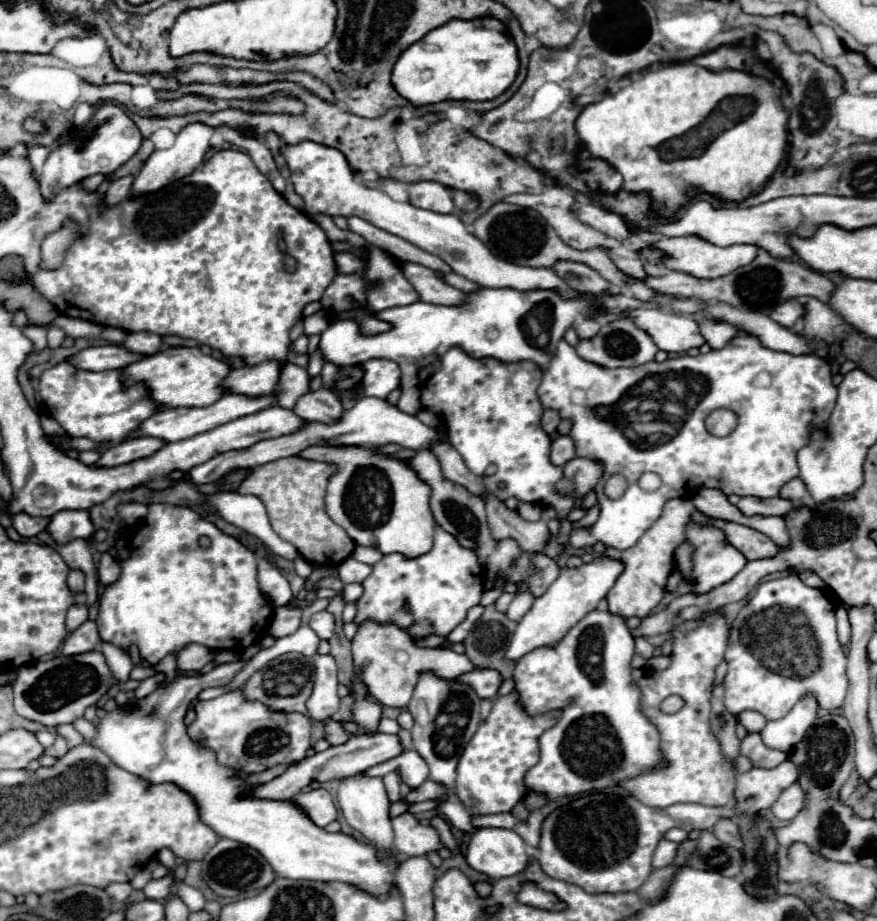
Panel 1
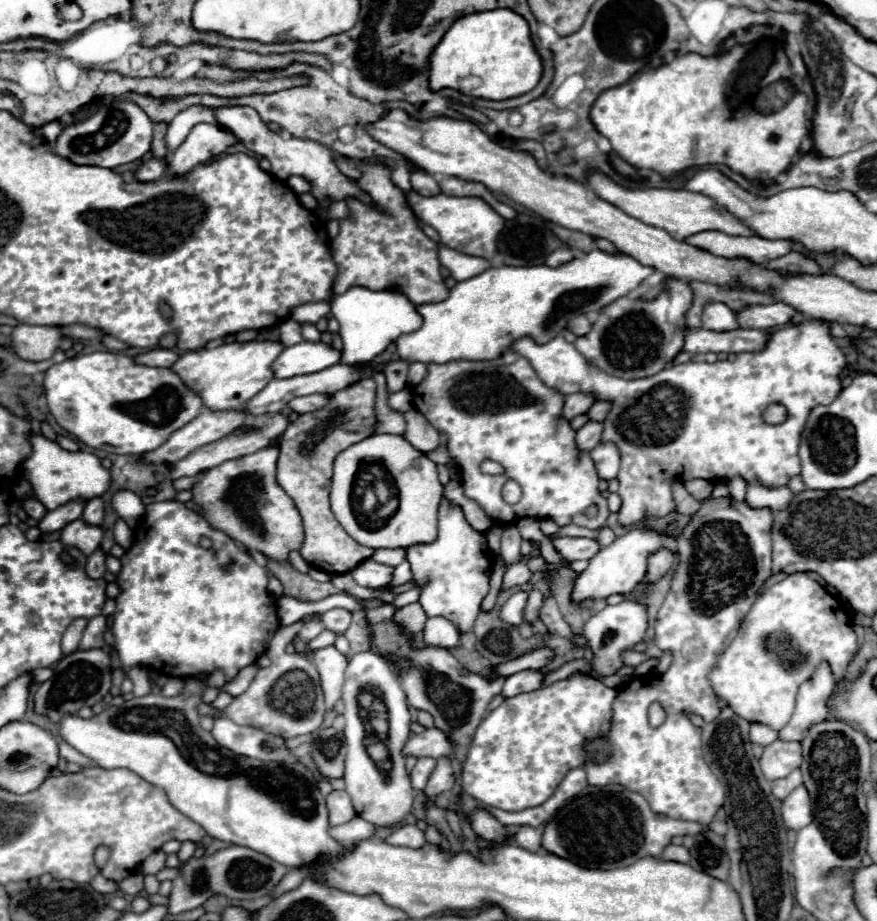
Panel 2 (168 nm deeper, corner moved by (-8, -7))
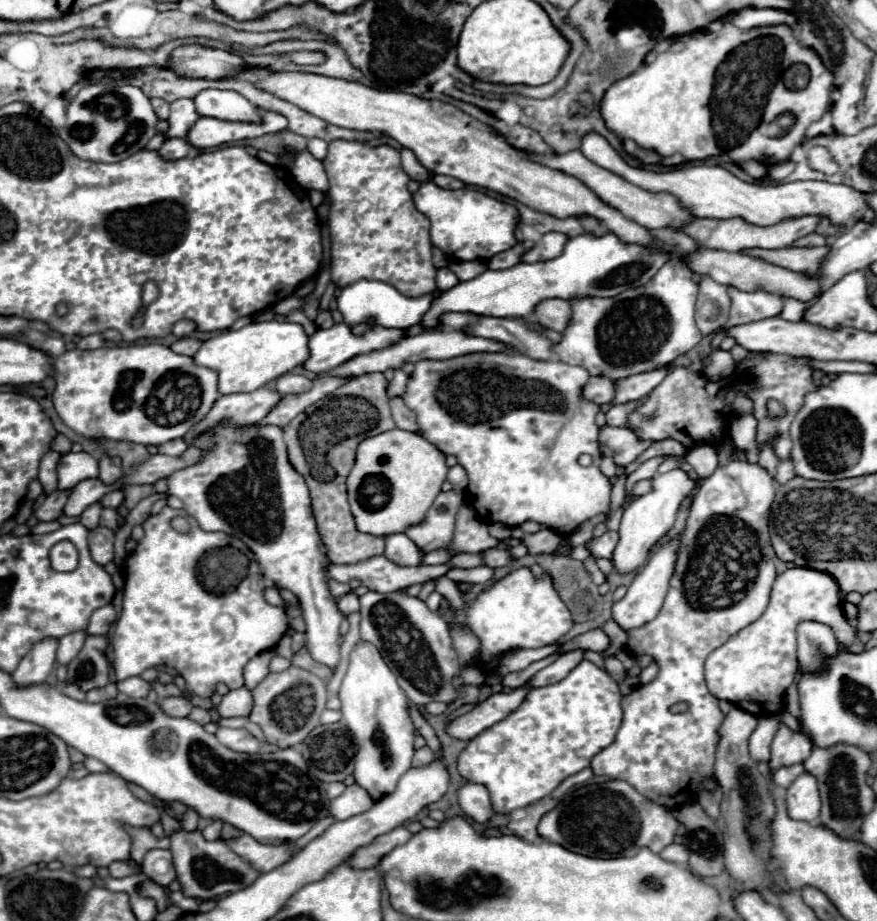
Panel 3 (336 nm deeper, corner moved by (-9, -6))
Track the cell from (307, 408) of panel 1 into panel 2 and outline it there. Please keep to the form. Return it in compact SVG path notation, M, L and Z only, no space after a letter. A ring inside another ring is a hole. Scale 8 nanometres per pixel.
M312 394L312 396L300 396L296 400L290 400L290 408L296 414L310 414L316 412L320 408L324 408L328 404L328 396L326 394Z

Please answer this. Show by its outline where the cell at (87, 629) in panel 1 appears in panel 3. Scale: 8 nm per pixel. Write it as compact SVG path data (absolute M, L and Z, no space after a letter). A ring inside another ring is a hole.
M105 605L105 607L99 607L93 615L91 615L91 621L89 621L89 627L87 627L87 633L89 635L107 635L111 623L115 621L115 609L113 605Z

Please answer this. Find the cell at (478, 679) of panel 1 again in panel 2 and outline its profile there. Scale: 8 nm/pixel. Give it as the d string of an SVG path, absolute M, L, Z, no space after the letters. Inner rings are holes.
M524 670L518 674L512 674L504 680L504 688L502 688L502 696L510 698L522 692L530 692L530 690L538 690L542 682L542 674L538 670Z

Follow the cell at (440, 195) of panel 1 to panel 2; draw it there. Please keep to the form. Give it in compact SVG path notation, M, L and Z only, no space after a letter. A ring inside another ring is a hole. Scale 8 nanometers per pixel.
M414 168L414 170L416 172L410 172L410 182L412 182L414 192L418 192L420 196L436 196L442 192L438 182L434 182L434 178L428 172L424 172L420 168Z

